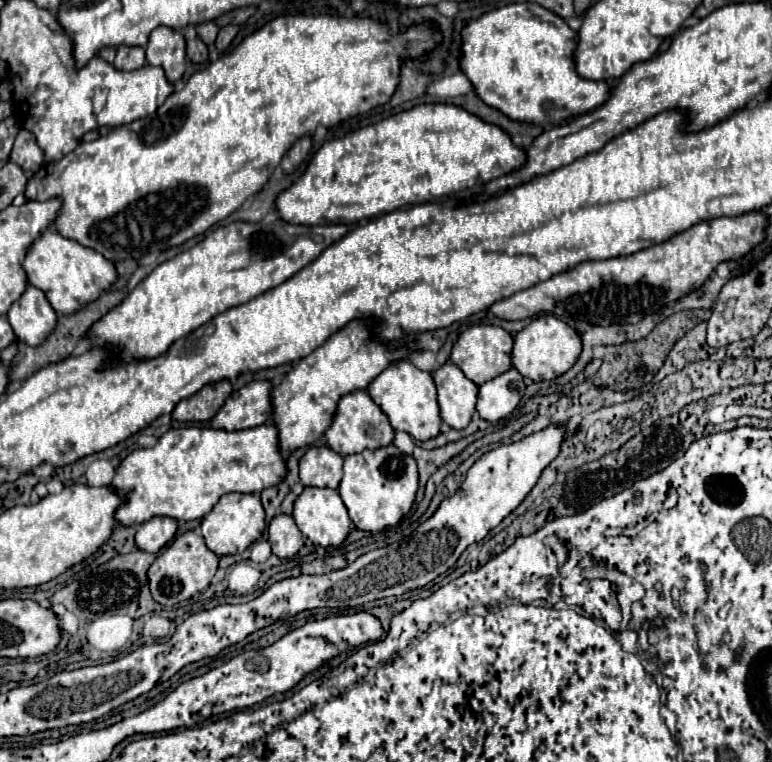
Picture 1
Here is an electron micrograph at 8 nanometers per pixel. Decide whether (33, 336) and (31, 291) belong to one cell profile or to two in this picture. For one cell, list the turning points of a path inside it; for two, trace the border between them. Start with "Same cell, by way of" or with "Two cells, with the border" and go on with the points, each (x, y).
Same cell, by way of (34, 316)

